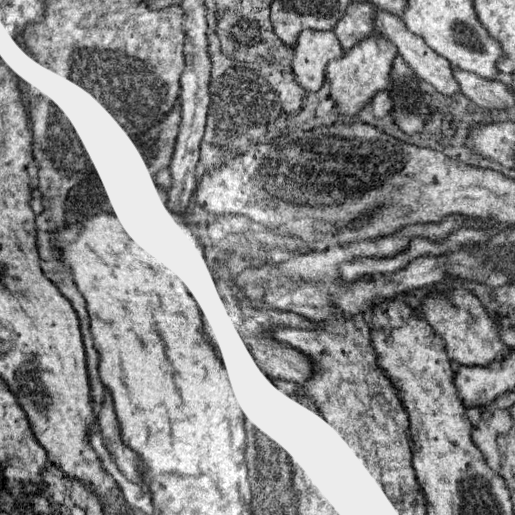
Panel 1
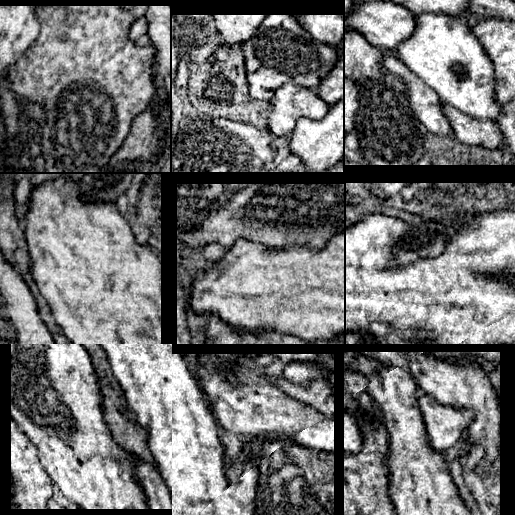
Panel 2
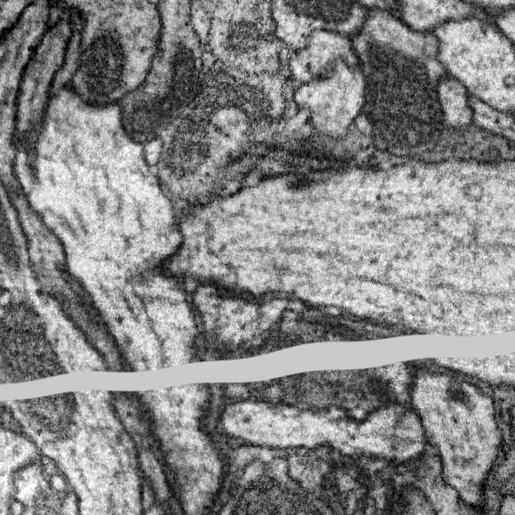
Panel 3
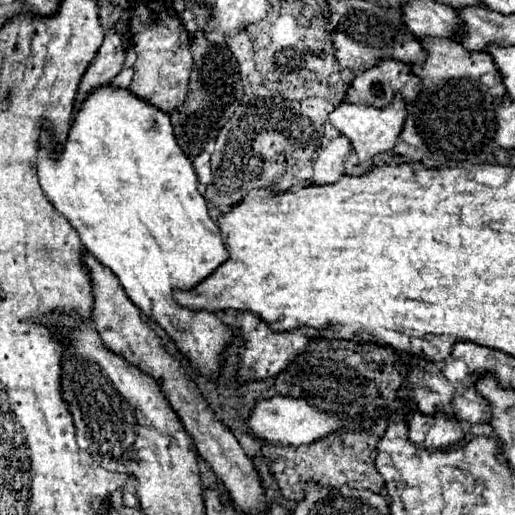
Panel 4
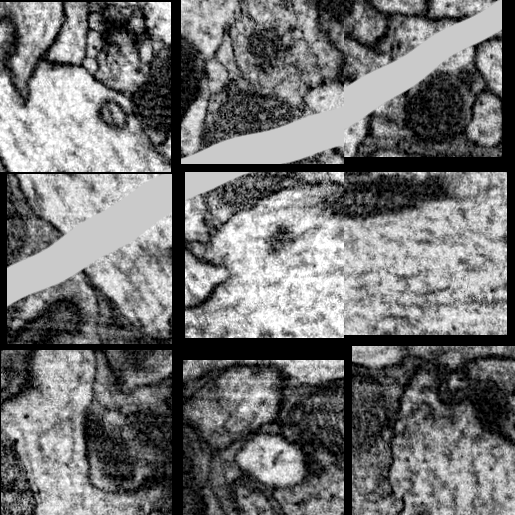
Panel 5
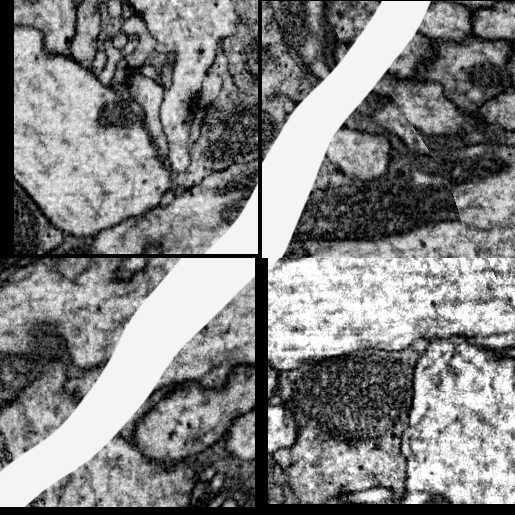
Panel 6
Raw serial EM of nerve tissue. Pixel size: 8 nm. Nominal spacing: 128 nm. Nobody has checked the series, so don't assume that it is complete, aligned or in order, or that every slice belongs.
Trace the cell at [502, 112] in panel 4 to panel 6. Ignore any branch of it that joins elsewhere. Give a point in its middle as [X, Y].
[509, 110]

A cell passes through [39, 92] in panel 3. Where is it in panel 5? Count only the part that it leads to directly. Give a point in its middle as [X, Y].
[70, 47]

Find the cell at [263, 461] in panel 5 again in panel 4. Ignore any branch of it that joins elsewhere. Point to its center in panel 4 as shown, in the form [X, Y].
[282, 421]

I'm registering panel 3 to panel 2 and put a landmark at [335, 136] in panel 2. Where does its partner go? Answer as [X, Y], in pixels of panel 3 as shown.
[349, 85]

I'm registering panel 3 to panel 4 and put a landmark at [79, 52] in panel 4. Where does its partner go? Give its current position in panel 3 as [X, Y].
[39, 10]

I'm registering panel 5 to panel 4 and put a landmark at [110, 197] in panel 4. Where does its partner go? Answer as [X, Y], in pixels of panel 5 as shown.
[88, 201]

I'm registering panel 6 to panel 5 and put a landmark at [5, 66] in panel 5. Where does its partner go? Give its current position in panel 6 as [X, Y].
[20, 88]

